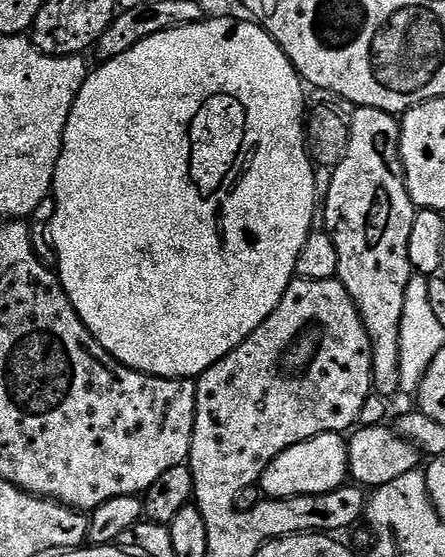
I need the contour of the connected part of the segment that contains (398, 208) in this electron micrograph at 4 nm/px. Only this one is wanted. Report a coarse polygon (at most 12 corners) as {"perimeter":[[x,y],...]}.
{"perimeter":[[348,118],[325,232],[369,336],[373,393],[401,393],[418,208],[401,126]]}

